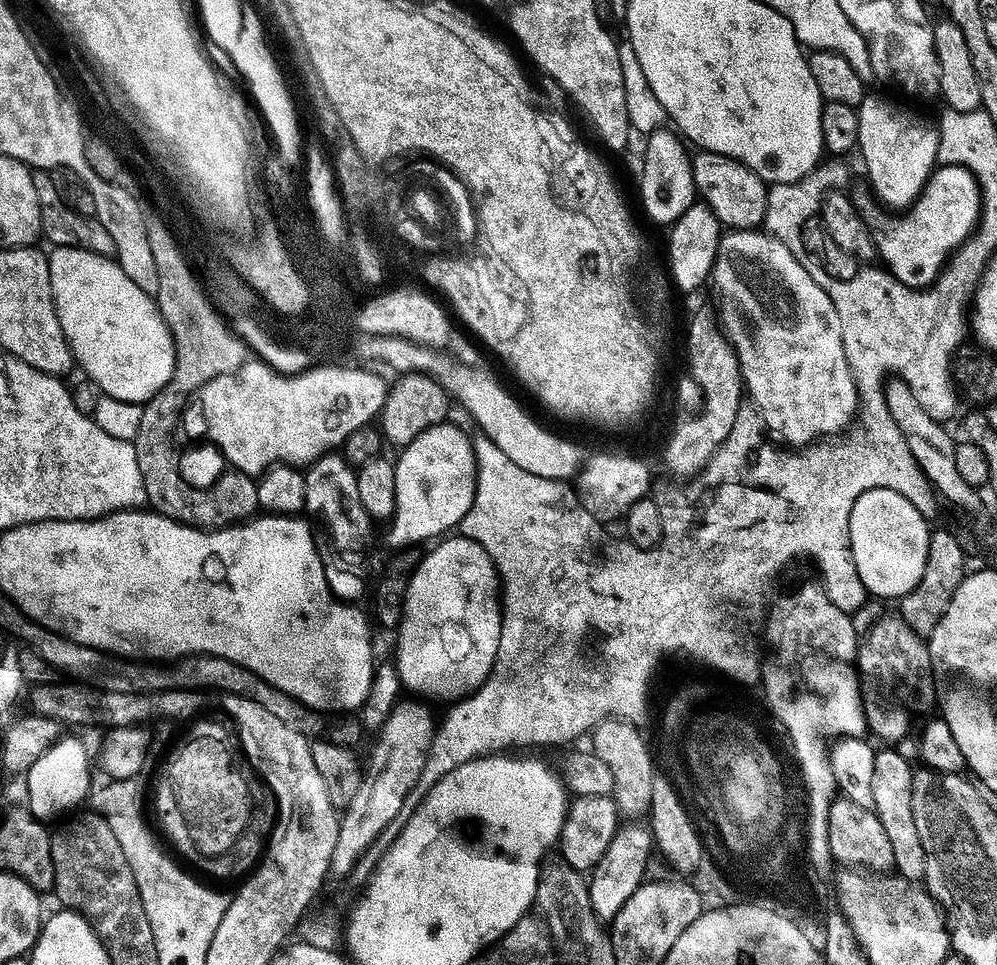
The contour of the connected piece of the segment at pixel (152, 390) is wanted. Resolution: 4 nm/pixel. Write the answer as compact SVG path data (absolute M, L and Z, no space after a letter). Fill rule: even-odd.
M63 247L51 253L48 265L58 322L62 322L62 330L76 355L79 371L84 371L105 397L147 404L170 382L176 362L175 338L163 320L157 301L134 286L126 270L122 270L115 259L106 256Z

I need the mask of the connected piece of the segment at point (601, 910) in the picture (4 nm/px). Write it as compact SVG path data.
M630 822L617 832L614 842L610 842L610 850L606 850L606 858L591 873L590 898L593 902L594 914L601 922L611 922L618 918L622 906L638 894L638 890L646 882L644 876L648 872L648 863L654 856L654 837L651 827L644 828L640 822Z

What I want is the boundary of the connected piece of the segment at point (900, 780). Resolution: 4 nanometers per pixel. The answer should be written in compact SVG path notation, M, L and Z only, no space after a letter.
M877 751L876 769L871 778L874 790L874 809L876 817L886 826L886 835L894 846L895 871L907 880L923 881L926 874L926 852L922 850L922 838L918 835L918 826L914 822L912 805L912 777L914 768L900 752Z

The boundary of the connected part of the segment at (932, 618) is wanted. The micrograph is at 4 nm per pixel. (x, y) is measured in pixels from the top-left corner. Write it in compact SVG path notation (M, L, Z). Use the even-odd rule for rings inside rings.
M933 531L932 541L930 542L930 554L926 563L926 572L922 577L922 582L918 583L917 588L899 601L898 614L920 636L931 638L938 622L946 618L946 610L950 610L950 602L954 602L954 594L962 586L964 577L969 575L970 558L959 545L959 538L955 531L939 532Z

